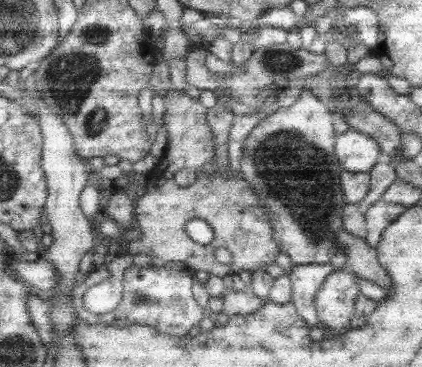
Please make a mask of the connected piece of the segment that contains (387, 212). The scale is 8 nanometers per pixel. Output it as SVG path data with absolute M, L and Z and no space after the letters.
M374 202L374 206L368 206L364 210L364 218L366 218L366 244L370 248L376 248L380 242L380 236L384 232L384 228L388 224L392 224L406 208L398 206L398 204L388 204L388 202Z

